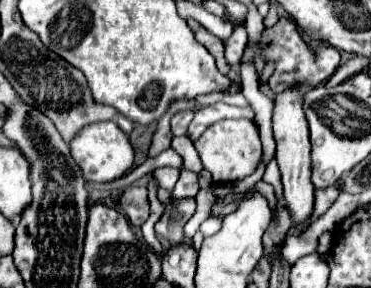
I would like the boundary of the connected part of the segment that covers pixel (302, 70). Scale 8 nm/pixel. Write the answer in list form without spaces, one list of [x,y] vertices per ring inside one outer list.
[[[281,17],[271,29],[265,29],[259,37],[259,45],[247,43],[245,53],[241,57],[241,63],[253,63],[255,57],[261,57],[263,63],[271,63],[275,67],[275,71],[269,79],[269,87],[271,87],[273,93],[279,93],[279,91],[287,89],[289,85],[299,85],[299,83],[305,85],[307,91],[311,91],[317,83],[331,77],[335,73],[335,69],[339,67],[339,61],[341,61],[341,53],[337,49],[319,47],[319,49],[313,51],[301,39],[295,23],[289,17]]]

